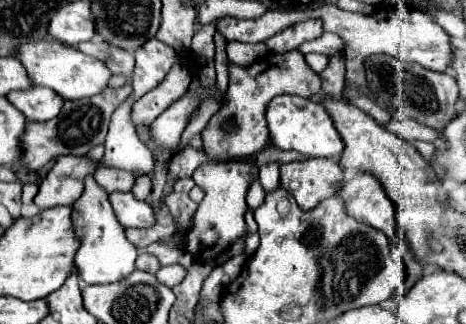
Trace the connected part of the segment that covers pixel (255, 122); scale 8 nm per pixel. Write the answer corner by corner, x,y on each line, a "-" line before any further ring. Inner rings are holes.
299,51
271,53
255,61
251,67
237,67
229,63
229,93
225,93
227,97
219,113
211,117
209,125
201,133
204,151
217,162
259,153
261,149
265,149
269,141
269,131
267,131
267,121
265,121
267,103
273,97
283,95
283,93
293,93
299,97
313,97
319,91
321,91
321,79
317,77
317,73
313,73
307,67
-
217,121
235,123
235,131
223,133
221,127
217,127

